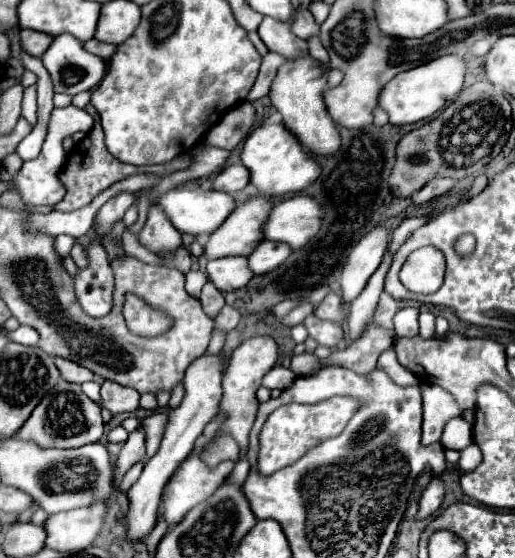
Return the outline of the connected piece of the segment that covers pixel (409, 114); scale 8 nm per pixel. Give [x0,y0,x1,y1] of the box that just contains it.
[380,54,466,124]

